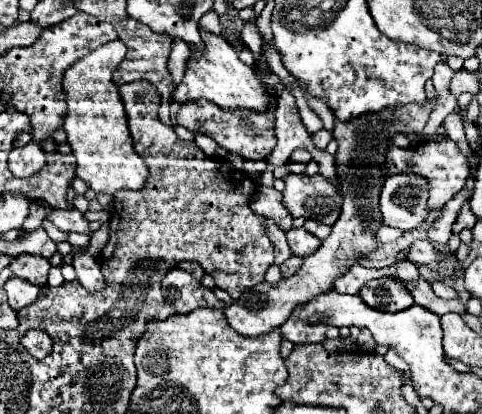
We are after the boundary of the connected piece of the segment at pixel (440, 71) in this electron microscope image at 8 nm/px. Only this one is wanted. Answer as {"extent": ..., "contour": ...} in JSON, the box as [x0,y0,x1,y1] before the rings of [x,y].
{"extent":[433,60,453,96],"contour":[[[441,60],[437,66],[435,66],[435,74],[433,74],[433,84],[435,84],[435,90],[439,96],[445,96],[447,94],[447,88],[449,88],[449,82],[453,78],[453,70],[451,66]]]}

